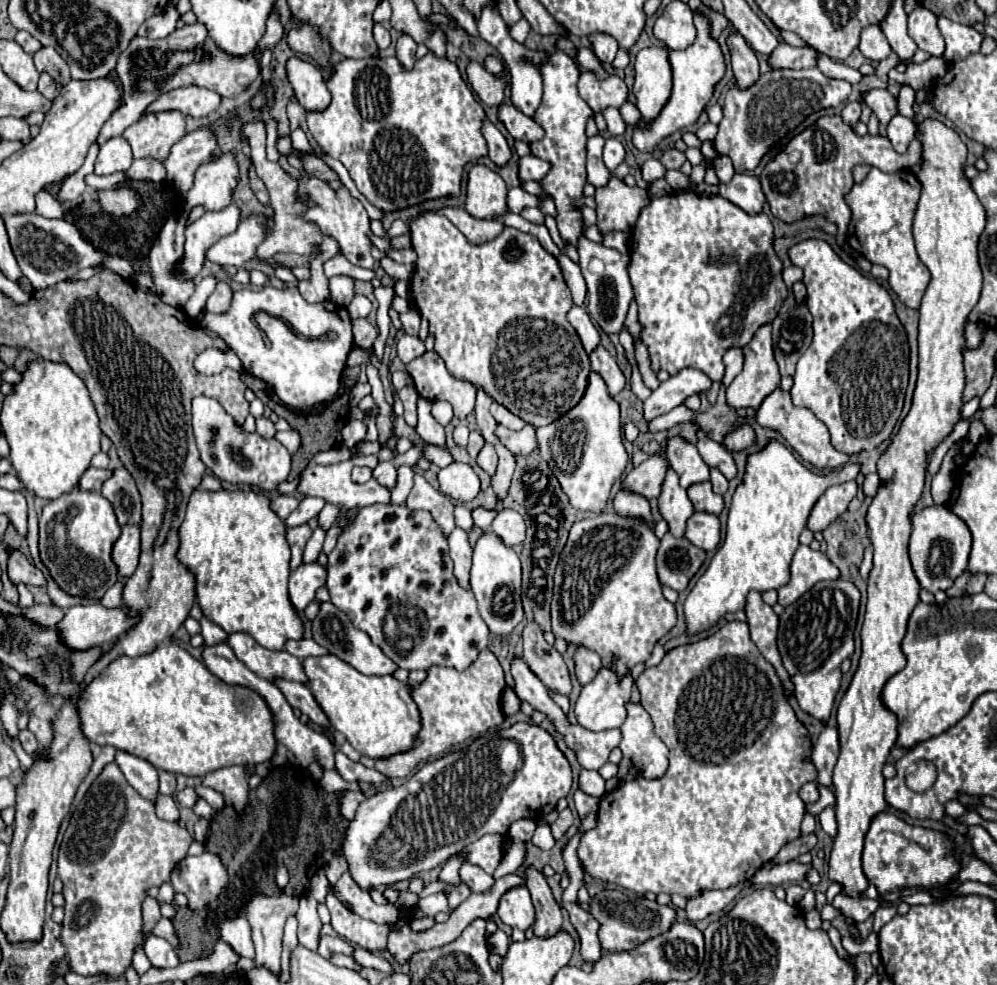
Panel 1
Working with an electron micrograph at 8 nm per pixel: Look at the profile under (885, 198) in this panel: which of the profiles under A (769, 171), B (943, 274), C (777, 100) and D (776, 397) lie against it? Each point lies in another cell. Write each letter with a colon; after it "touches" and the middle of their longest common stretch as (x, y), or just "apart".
A: touches (849, 206)
B: touches (914, 241)
C: apart
D: apart

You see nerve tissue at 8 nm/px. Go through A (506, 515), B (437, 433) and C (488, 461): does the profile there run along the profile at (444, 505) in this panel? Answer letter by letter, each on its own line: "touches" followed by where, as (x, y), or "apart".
A: apart
B: apart
C: apart

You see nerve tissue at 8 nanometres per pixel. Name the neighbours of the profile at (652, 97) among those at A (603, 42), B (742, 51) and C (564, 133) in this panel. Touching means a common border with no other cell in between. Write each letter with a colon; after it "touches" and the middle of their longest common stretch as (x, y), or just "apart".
A: apart
B: apart
C: apart

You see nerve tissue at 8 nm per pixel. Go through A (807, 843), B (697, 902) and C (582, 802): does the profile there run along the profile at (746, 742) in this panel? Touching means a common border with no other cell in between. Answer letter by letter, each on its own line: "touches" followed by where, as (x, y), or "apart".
A: touches (783, 846)
B: touches (718, 888)
C: touches (597, 804)

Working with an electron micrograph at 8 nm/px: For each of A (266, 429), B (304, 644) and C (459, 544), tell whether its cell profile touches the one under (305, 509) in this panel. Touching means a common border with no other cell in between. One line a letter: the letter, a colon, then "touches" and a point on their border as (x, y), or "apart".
A: apart
B: apart
C: apart

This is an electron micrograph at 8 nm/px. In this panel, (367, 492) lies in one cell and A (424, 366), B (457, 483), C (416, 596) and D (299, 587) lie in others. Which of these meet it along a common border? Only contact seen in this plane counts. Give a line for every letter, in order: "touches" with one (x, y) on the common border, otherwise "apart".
A: apart
B: apart
C: touches (374, 504)
D: apart

